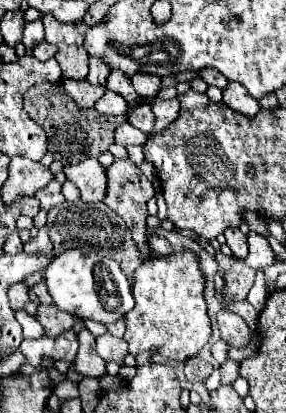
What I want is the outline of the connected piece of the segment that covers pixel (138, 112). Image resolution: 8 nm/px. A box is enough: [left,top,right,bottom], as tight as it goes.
[127,102,155,134]

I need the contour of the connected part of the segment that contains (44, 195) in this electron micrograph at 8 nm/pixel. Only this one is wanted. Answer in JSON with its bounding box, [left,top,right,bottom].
[35,182,63,210]

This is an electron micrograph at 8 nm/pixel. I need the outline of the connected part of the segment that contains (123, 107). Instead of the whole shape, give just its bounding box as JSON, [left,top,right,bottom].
[95,90,127,116]

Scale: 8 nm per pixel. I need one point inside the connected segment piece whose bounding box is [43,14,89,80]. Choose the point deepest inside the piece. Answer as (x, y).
(71, 55)

